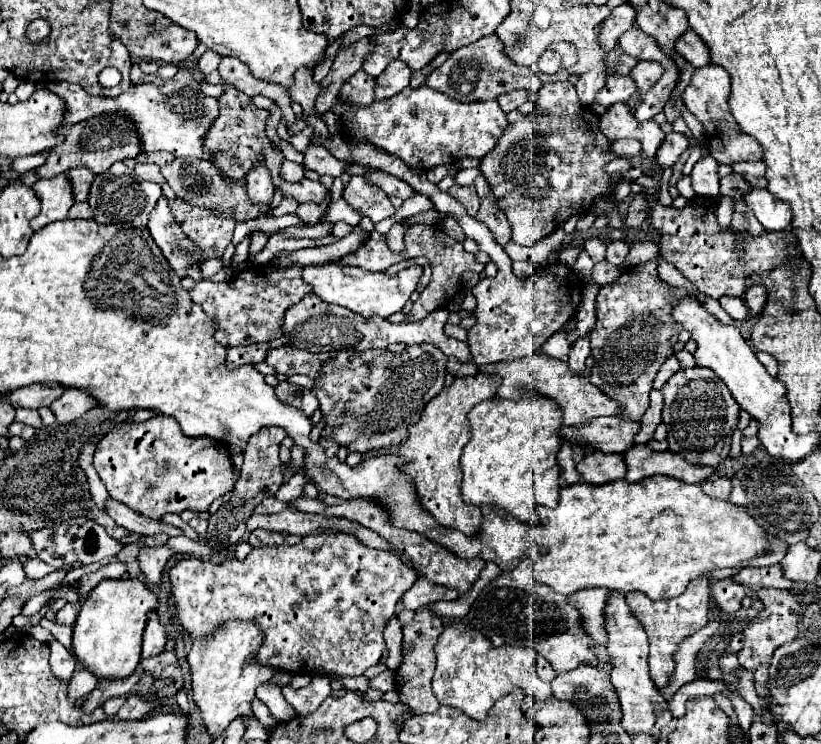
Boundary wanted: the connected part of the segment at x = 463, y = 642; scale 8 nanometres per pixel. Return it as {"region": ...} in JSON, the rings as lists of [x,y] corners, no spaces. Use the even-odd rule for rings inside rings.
{"region":[[[451,624],[441,632],[435,654],[437,670],[433,676],[433,692],[437,700],[445,706],[459,708],[473,720],[485,720],[493,704],[513,688],[523,688],[525,694],[531,694],[537,700],[553,696],[551,684],[545,684],[537,676],[537,652],[533,648],[495,648],[489,638],[481,636],[481,632],[463,624]]]}

